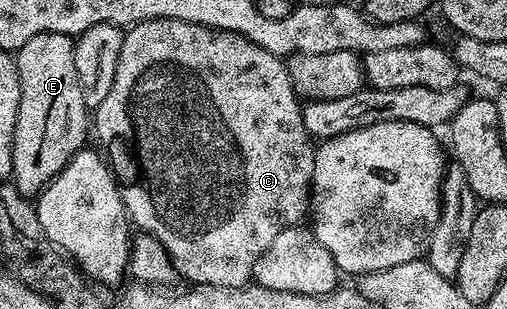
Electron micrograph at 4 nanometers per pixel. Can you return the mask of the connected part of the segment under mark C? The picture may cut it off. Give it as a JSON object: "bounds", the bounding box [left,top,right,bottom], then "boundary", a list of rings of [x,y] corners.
{"bounds":[94,19,317,287],"boundary":[[[150,19],[131,26],[124,34],[122,55],[118,55],[114,87],[110,87],[110,95],[106,95],[106,99],[102,99],[94,111],[94,137],[108,145],[106,160],[116,184],[120,186],[120,198],[124,200],[131,224],[135,228],[137,225],[137,230],[163,241],[168,256],[181,274],[204,273],[203,280],[218,287],[249,284],[262,251],[266,251],[266,247],[278,239],[283,229],[299,226],[303,222],[300,220],[303,217],[305,220],[309,212],[317,146],[306,131],[301,98],[294,91],[287,64],[270,51],[258,47],[258,43],[250,43],[250,39],[237,33],[186,23],[182,19]]]}

